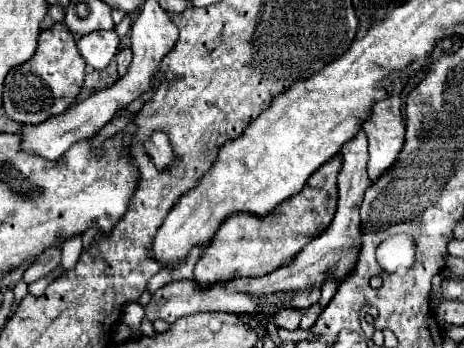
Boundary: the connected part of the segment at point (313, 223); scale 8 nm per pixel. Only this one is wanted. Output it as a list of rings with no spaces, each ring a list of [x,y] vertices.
[[[334,155],[318,171],[312,173],[312,177],[308,179],[308,183],[304,185],[304,189],[300,193],[284,199],[280,205],[276,205],[276,209],[272,213],[268,213],[264,217],[256,217],[252,213],[232,213],[220,225],[214,239],[206,245],[202,257],[198,259],[196,269],[194,269],[194,281],[204,287],[204,285],[214,285],[216,281],[226,281],[226,279],[234,279],[234,277],[258,277],[258,275],[276,271],[282,265],[286,265],[290,259],[294,259],[312,237],[320,235],[330,225],[334,211],[336,211],[336,199],[338,199],[336,179],[338,179],[340,169],[342,169],[342,157]]]

